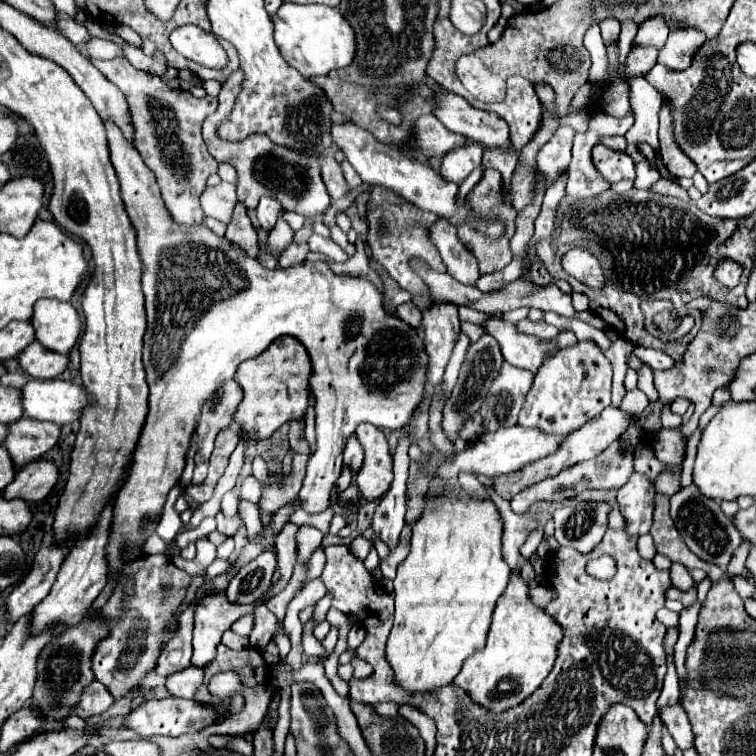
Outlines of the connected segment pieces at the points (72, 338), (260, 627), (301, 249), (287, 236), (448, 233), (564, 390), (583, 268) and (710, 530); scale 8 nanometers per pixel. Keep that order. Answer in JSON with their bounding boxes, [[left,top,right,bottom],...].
[[32,299,82,349],[250,605,280,649],[278,243,308,269],[268,219,294,255],[430,219,478,285],[518,341,612,435],[562,247,605,289],[670,485,742,569]]

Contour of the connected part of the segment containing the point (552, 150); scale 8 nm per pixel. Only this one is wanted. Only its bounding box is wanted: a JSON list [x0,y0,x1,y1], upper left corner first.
[538,125,574,187]

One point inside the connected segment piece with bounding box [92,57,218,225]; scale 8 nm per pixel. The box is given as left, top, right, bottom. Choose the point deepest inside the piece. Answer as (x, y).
(168, 122)

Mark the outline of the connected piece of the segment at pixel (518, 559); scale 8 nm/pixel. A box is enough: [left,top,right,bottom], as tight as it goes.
[488,489,538,583]

